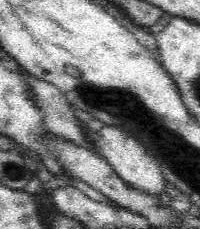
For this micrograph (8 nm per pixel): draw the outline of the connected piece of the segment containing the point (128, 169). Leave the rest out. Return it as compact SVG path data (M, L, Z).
M105 125L99 130L100 139L92 143L94 150L102 156L113 168L120 179L128 185L159 196L165 191L165 177L161 174L158 160L146 150L146 146L130 134L128 130L116 125Z

